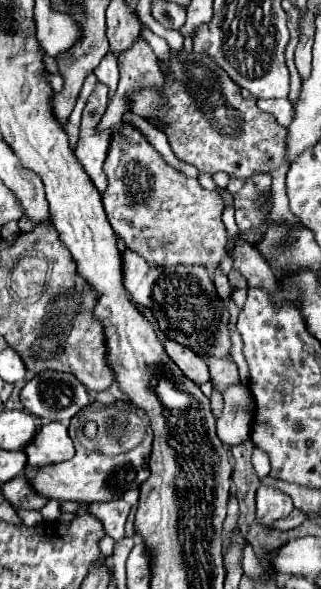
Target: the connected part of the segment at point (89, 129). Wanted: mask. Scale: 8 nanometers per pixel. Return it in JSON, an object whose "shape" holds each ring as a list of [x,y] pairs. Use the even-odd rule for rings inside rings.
{"shape":[[[98,83],[96,89],[90,93],[86,107],[82,111],[82,123],[80,123],[80,141],[74,149],[78,161],[82,163],[84,171],[96,185],[96,189],[102,193],[107,187],[107,177],[102,171],[102,165],[106,161],[108,149],[110,149],[110,139],[112,139],[112,129],[98,131],[98,123],[104,115],[104,107],[108,101],[110,89],[104,83]]]}

